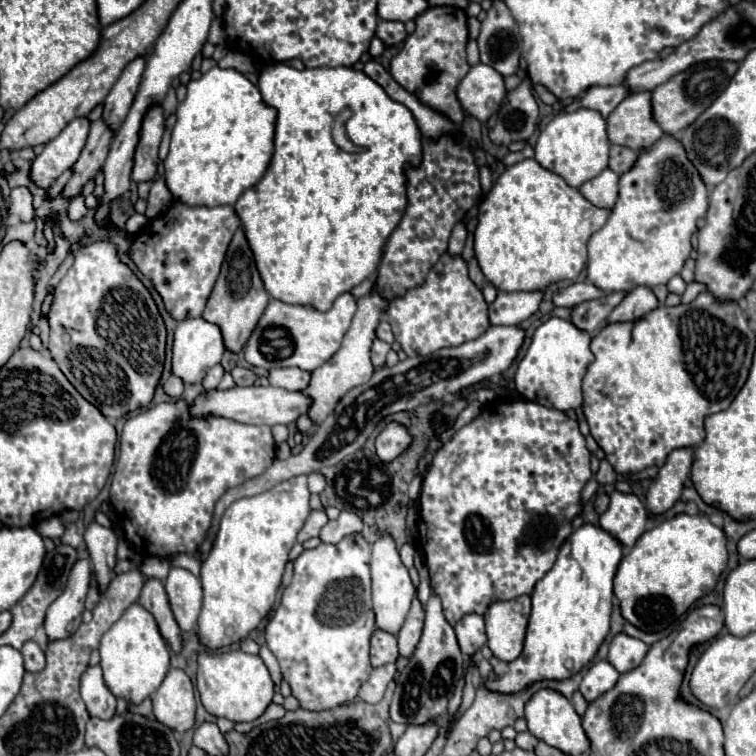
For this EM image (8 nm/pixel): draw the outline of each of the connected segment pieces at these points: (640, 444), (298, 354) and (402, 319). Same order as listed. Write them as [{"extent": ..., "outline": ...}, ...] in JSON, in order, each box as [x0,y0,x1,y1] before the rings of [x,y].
[{"extent":[583,291,755,473],"outline":[[[703,291],[689,305],[677,305],[677,307],[661,305],[661,307],[653,309],[651,313],[647,313],[645,317],[637,319],[637,321],[607,323],[593,337],[591,351],[595,355],[595,361],[589,365],[589,369],[585,373],[585,379],[583,379],[583,411],[585,411],[585,419],[589,423],[591,435],[595,437],[595,441],[599,443],[599,447],[605,451],[605,459],[613,465],[613,469],[617,473],[639,473],[639,471],[643,471],[645,467],[651,467],[651,465],[661,467],[671,451],[683,449],[683,447],[697,447],[705,439],[703,419],[707,415],[725,411],[731,405],[731,401],[735,399],[735,395],[741,391],[741,387],[745,385],[745,381],[747,381],[749,365],[751,365],[753,351],[755,351],[755,333],[749,329],[747,315],[741,311],[741,307],[735,301],[717,301],[711,293]]]},{"extent":[243,293,357,371],"outline":[[[343,293],[329,311],[317,311],[311,305],[289,305],[279,299],[271,299],[243,347],[243,357],[253,367],[299,367],[313,371],[329,361],[341,347],[341,339],[351,325],[355,309],[357,299],[351,293]]]},{"extent":[387,253,489,357],"outline":[[[443,253],[439,257],[439,261],[427,273],[423,285],[417,285],[413,289],[409,289],[405,295],[397,295],[391,301],[389,311],[387,311],[387,321],[389,321],[391,329],[393,329],[395,341],[401,345],[401,349],[409,357],[429,355],[429,353],[433,353],[437,349],[443,349],[443,347],[455,347],[455,345],[461,345],[465,341],[473,341],[475,337],[481,337],[489,327],[487,303],[483,299],[481,289],[475,287],[475,283],[467,275],[467,261],[461,255],[453,257],[449,253]]]}]

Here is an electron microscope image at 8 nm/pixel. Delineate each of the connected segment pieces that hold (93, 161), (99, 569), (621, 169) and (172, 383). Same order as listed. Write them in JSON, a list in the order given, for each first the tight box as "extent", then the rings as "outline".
[{"extent":[65,119,115,197],"outline":[[[97,119],[91,125],[87,145],[81,151],[81,157],[77,159],[77,163],[73,165],[73,179],[65,185],[65,195],[67,197],[79,195],[83,185],[101,171],[113,137],[115,137],[115,131],[109,129],[109,125],[103,119]]]},{"extent":[85,523,119,591],"outline":[[[91,523],[85,531],[85,543],[93,561],[93,571],[99,583],[99,589],[105,591],[109,581],[115,577],[117,563],[117,541],[119,534],[113,529],[105,529],[99,523]]]},{"extent":[609,145,637,173],"outline":[[[611,145],[611,155],[609,155],[609,169],[615,173],[627,173],[633,167],[633,161],[637,161],[637,153],[629,147],[623,145]]]},{"extent":[163,377,185,397],"outline":[[[169,377],[167,381],[165,381],[165,385],[163,385],[163,389],[165,389],[165,393],[167,395],[171,395],[171,397],[181,397],[183,395],[183,389],[185,389],[185,383],[179,379],[179,377]]]}]

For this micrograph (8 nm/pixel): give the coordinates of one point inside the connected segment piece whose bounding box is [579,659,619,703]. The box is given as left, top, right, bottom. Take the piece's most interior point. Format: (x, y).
(601, 676)

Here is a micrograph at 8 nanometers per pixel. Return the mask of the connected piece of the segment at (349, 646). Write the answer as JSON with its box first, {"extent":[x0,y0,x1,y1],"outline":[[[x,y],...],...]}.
{"extent":[265,533,375,711],"outline":[[[359,533],[337,545],[305,549],[295,559],[293,581],[265,627],[267,645],[303,709],[323,711],[349,703],[369,679],[369,639],[375,629],[369,557],[371,545]]]}

